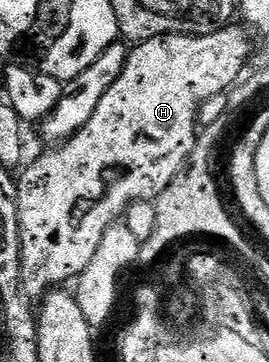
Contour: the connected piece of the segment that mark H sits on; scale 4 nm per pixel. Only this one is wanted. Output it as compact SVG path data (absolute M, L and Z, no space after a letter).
M229 24L213 34L164 34L161 38L151 38L145 42L137 42L129 49L126 68L122 68L122 76L118 76L118 80L114 80L114 85L110 87L110 92L106 92L106 96L102 96L98 108L94 108L94 116L90 116L90 120L86 120L86 124L73 138L67 138L65 142L48 148L52 150L46 151L41 158L34 159L32 163L29 161L23 167L23 170L25 169L24 175L19 175L16 187L16 203L18 204L18 220L20 221L20 276L24 292L29 299L43 299L53 288L63 287L68 284L64 282L78 277L80 273L83 275L93 265L91 262L95 260L96 253L99 250L101 253L106 242L106 235L109 233L107 230L115 222L117 225L123 219L128 205L131 202L151 202L155 200L174 180L174 176L180 174L181 170L188 165L188 159L191 158L192 150L196 147L198 137L197 118L200 106L210 100L212 96L218 96L219 93L232 90L231 86L239 80L240 73L244 70L244 61L251 54L252 46L248 43L247 36L236 27L236 24Z

